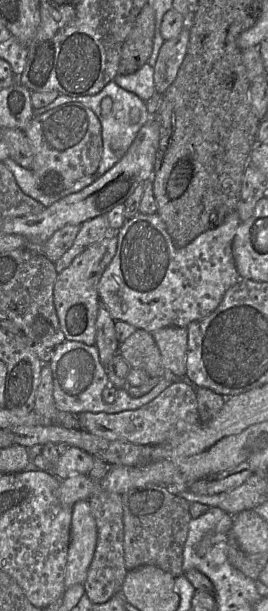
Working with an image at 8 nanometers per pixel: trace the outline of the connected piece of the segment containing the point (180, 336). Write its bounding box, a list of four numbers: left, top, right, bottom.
[151,326,187,381]

